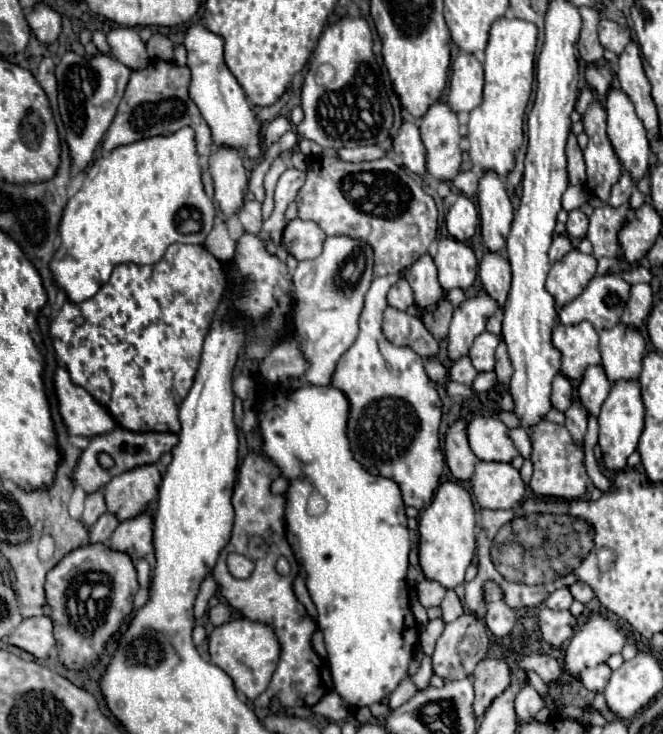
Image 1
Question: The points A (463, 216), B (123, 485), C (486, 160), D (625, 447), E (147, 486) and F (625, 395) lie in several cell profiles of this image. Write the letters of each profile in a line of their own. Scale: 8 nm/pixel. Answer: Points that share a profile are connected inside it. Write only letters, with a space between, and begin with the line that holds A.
A
B E
C
D F

